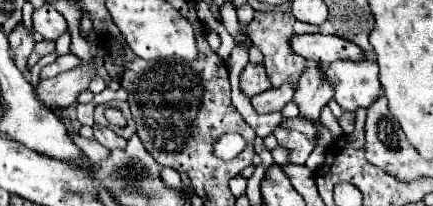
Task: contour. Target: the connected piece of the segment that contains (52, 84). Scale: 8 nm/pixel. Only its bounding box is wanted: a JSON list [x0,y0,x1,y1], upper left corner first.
[34,63,96,111]

